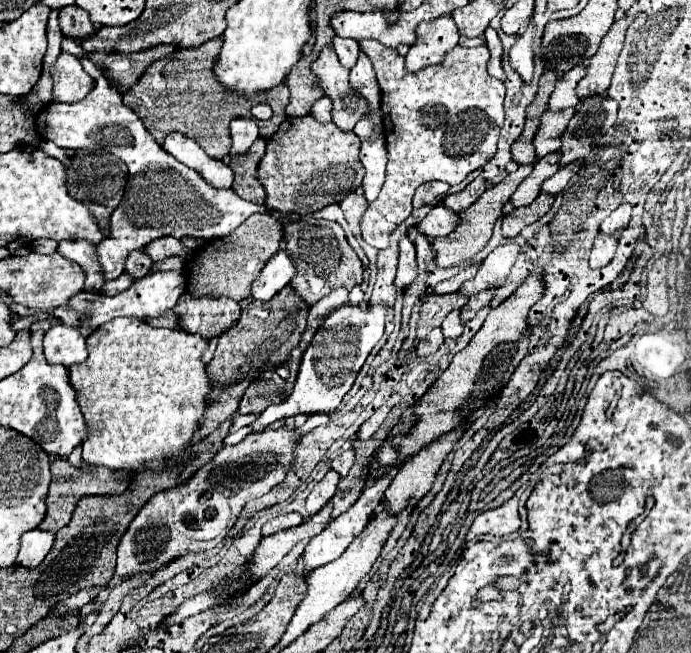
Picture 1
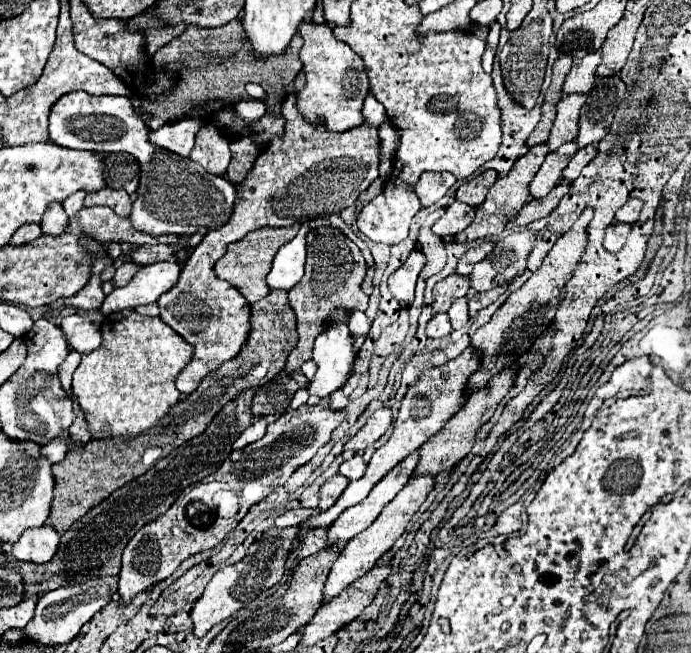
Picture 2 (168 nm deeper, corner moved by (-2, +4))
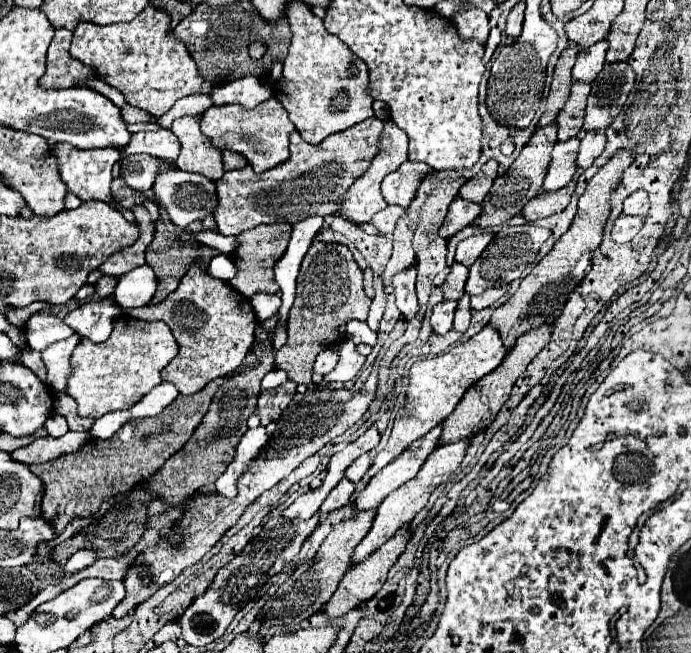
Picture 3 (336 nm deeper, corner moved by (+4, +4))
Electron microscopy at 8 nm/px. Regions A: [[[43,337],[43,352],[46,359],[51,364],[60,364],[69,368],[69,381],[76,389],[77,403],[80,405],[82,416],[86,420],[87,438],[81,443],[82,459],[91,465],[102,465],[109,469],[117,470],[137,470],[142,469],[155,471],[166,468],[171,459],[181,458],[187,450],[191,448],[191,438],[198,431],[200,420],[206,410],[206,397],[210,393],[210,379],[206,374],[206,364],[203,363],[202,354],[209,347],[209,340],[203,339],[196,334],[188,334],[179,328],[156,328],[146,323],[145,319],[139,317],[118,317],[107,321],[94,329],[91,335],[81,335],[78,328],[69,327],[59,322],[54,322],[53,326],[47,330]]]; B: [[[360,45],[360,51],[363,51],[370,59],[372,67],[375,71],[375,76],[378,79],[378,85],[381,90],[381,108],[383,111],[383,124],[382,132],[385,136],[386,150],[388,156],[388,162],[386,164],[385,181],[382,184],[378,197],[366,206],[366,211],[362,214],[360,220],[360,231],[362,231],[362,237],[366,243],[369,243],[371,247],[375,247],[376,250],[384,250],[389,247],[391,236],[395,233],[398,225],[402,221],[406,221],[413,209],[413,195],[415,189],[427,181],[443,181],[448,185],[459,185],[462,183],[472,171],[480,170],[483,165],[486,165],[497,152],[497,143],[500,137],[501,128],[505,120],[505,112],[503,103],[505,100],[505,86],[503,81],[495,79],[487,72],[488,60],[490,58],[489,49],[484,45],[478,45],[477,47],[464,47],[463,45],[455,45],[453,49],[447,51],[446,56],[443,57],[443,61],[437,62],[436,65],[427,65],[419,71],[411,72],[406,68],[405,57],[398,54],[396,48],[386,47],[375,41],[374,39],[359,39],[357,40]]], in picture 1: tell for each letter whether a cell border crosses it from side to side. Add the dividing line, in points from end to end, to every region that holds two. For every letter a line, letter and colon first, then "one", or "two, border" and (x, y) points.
A: two, border (87, 336), (85, 339), (88, 352), (87, 357), (81, 362), (74, 363), (69, 368)
B: one

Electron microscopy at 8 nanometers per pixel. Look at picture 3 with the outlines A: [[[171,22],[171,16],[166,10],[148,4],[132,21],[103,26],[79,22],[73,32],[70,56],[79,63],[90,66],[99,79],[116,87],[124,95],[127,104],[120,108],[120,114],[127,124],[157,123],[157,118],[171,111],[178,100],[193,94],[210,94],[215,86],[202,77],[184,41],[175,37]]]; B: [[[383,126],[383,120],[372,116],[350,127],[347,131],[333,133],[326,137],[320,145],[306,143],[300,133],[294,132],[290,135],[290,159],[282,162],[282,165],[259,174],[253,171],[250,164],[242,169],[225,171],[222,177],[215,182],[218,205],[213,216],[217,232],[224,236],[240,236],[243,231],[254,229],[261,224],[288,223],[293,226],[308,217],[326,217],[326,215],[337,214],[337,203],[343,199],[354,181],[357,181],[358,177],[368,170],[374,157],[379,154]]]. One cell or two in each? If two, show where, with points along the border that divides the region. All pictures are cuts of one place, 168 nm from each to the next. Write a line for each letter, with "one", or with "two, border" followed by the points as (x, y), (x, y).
A: two, border (127, 104), (143, 108), (157, 117)
B: one

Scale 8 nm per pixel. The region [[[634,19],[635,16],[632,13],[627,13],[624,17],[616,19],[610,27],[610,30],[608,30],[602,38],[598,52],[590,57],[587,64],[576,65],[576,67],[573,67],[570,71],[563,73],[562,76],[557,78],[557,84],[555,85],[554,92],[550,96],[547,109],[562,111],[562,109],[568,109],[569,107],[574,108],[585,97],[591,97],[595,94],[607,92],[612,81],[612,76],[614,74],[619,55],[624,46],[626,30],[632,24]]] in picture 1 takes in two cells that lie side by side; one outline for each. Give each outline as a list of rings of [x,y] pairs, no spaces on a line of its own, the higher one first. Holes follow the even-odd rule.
[[[627,13],[616,19],[600,43],[598,52],[587,61],[587,73],[577,85],[580,99],[602,94],[609,89],[615,67],[624,46],[626,30],[635,16]]]
[[[576,65],[562,76],[557,78],[554,92],[550,96],[547,109],[554,111],[562,111],[569,107],[576,107],[581,102],[580,96],[577,94],[577,85],[587,73],[587,66]]]

